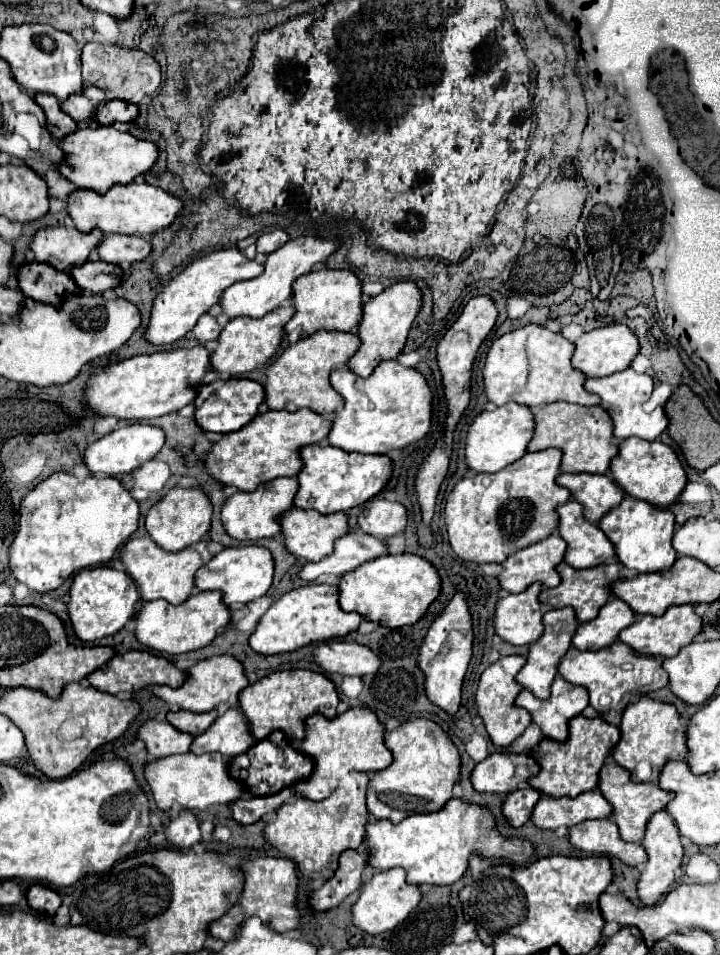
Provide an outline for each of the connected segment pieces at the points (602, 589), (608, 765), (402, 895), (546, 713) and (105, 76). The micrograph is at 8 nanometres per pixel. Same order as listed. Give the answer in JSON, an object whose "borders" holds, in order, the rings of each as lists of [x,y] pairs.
{"borders":[[[[562,561],[556,569],[558,569],[558,573],[562,577],[562,583],[558,587],[554,587],[554,589],[544,589],[540,593],[540,601],[542,603],[550,603],[556,609],[568,607],[568,605],[574,607],[578,621],[592,621],[598,615],[598,611],[606,605],[606,601],[612,597],[612,585],[614,585],[614,581],[622,579],[620,577],[620,569],[622,569],[620,563],[598,565],[594,569],[574,569],[568,563]]],[[[606,761],[604,767],[600,769],[600,791],[602,795],[610,801],[614,807],[614,823],[620,827],[620,837],[630,841],[630,843],[640,843],[642,841],[642,831],[646,831],[646,819],[654,815],[656,811],[664,809],[666,803],[670,801],[670,791],[662,791],[656,783],[634,783],[630,779],[630,771],[620,767],[614,761]]],[[[394,867],[388,871],[376,873],[360,889],[360,897],[352,909],[352,915],[354,915],[352,923],[370,935],[392,931],[394,927],[398,927],[400,923],[404,923],[410,917],[414,907],[418,907],[420,899],[422,899],[420,885],[406,883],[406,873],[402,871],[402,867]]],[[[556,677],[548,699],[534,699],[534,695],[524,689],[516,703],[532,715],[532,721],[540,725],[546,737],[564,741],[568,737],[568,721],[588,707],[588,691],[586,687],[570,685],[566,679]]],[[[86,43],[82,47],[82,77],[86,85],[94,85],[104,91],[108,89],[116,99],[122,101],[132,101],[136,91],[144,91],[146,95],[150,95],[162,83],[160,65],[150,53],[128,47],[112,47],[104,43]]]]}

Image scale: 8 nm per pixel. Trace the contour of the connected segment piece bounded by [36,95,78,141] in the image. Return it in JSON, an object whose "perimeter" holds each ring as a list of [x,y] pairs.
{"perimeter":[[[36,95],[36,101],[44,109],[46,129],[54,135],[56,141],[64,139],[66,135],[70,135],[78,129],[78,125],[70,119],[70,115],[66,115],[60,109],[60,103],[58,103],[58,99],[54,99],[54,95]]]}

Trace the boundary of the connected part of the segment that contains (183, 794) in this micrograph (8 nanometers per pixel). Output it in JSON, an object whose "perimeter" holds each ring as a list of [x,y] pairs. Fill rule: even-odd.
{"perimeter":[[[218,753],[206,755],[170,755],[146,765],[146,779],[152,789],[154,801],[162,811],[170,811],[174,805],[180,805],[188,811],[206,811],[212,805],[228,805],[240,799],[246,793],[242,781],[234,779],[228,771],[228,761]]]}

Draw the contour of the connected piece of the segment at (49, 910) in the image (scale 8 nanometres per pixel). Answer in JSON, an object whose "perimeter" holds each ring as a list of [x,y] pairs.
{"perimeter":[[[32,885],[28,889],[26,897],[28,897],[28,905],[32,909],[42,911],[48,917],[54,917],[58,907],[62,905],[62,897],[56,891],[52,891],[50,887],[46,887],[46,885]]]}

